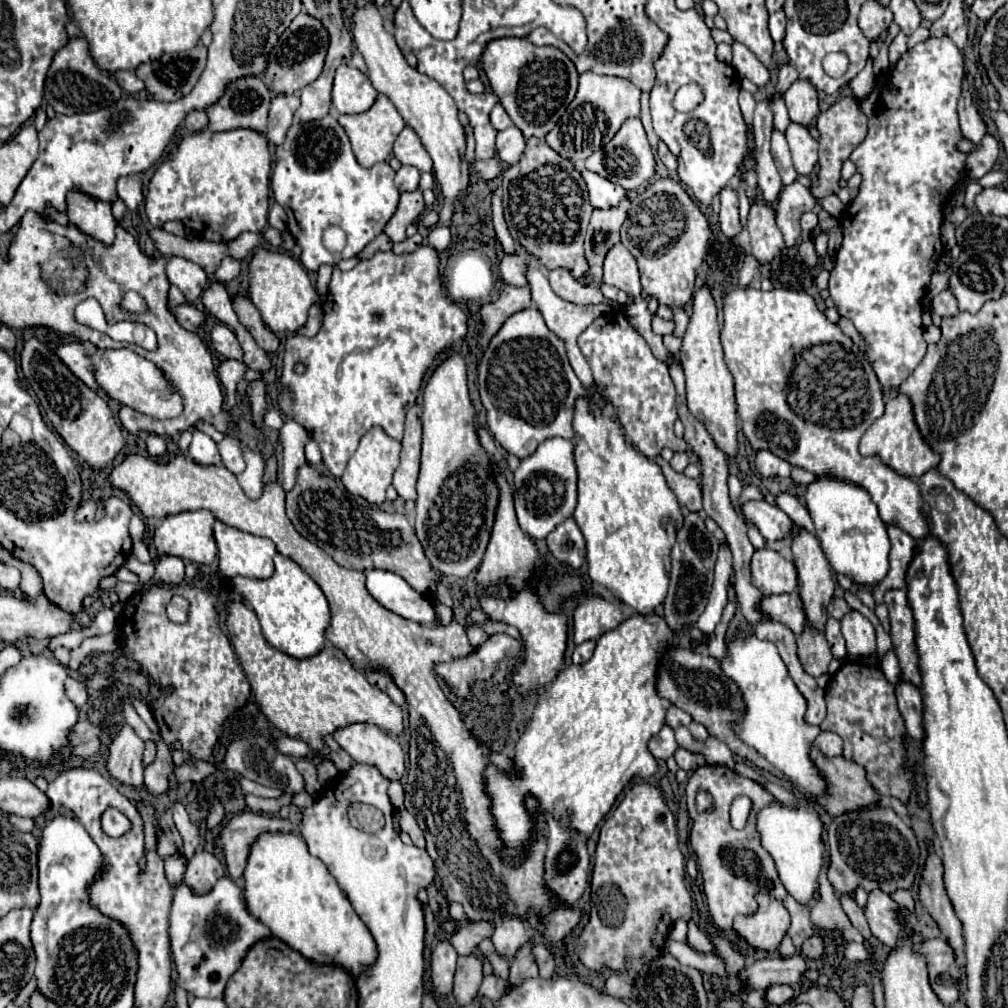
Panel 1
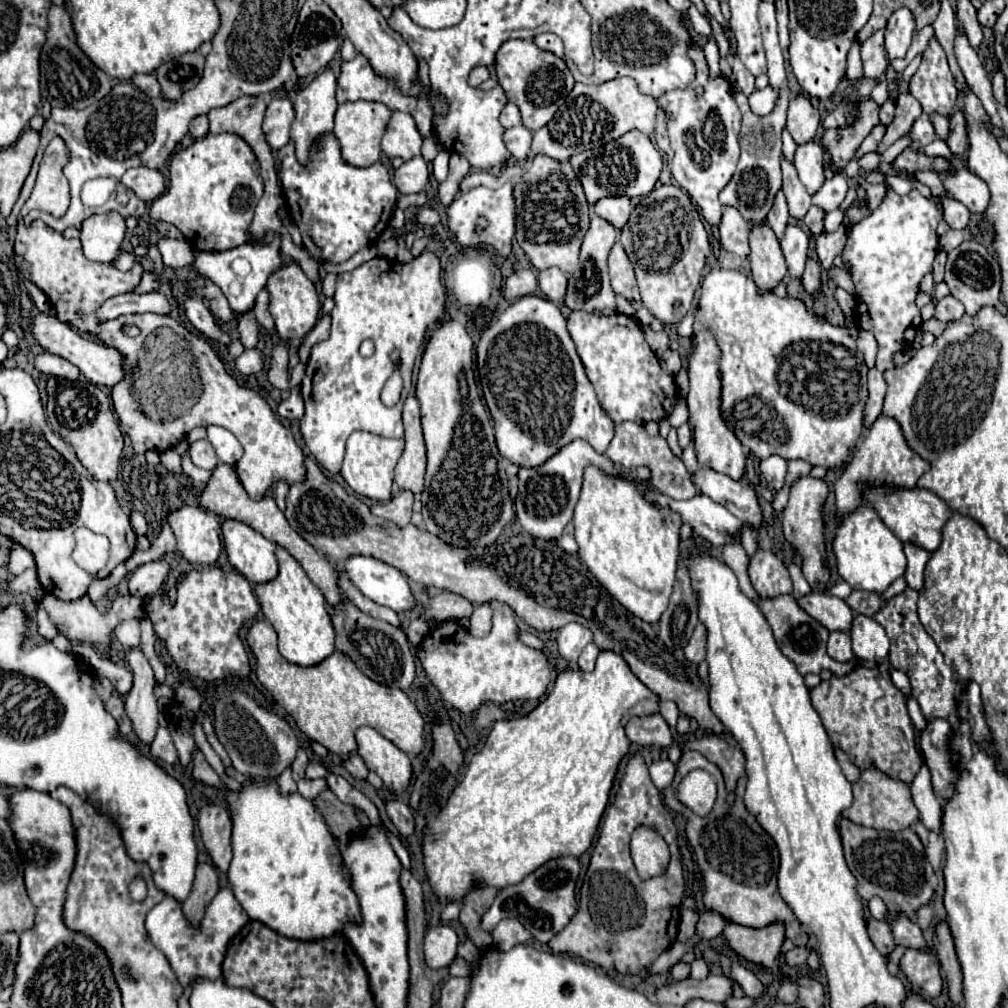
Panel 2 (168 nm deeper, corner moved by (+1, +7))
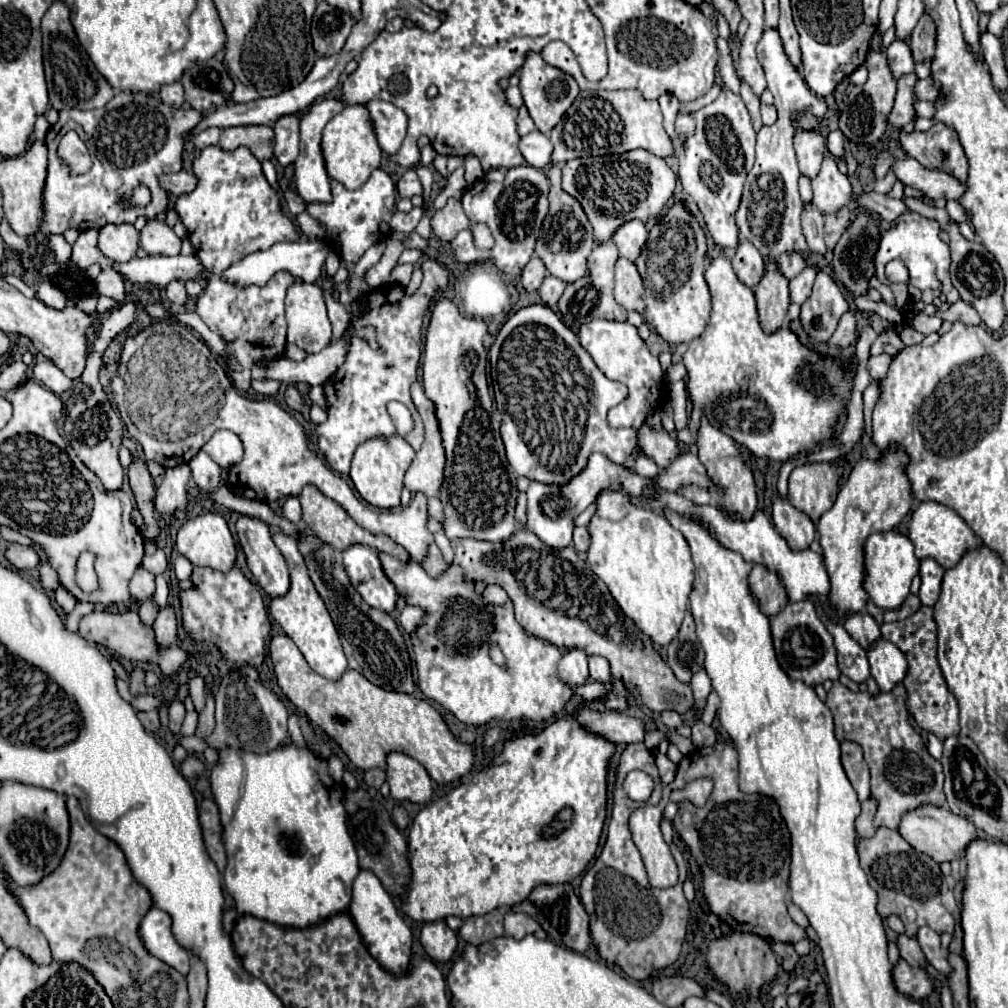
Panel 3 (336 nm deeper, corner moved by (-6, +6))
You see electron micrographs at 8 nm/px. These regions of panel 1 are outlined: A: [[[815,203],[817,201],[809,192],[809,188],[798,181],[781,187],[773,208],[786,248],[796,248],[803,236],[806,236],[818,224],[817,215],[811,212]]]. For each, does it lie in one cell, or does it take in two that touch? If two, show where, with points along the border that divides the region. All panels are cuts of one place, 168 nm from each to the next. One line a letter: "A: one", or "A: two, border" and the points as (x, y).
A: two, border (810, 211), (806, 211), (800, 217), (800, 232), (802, 236)

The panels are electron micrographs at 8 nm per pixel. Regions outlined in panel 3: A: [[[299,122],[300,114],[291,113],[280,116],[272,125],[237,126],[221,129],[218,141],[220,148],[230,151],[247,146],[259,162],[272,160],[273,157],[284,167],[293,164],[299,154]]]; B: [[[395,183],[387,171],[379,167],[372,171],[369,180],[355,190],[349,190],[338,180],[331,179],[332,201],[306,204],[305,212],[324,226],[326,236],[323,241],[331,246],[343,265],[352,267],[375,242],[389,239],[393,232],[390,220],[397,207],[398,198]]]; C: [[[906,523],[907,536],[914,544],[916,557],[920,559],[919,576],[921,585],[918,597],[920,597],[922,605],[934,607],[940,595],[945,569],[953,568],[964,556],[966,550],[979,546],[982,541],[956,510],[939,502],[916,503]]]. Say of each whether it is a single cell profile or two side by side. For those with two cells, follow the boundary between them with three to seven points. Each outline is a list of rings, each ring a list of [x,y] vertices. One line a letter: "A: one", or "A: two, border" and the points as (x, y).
A: two, border (272, 125), (274, 133), (273, 156)
B: one
C: two, border (920, 559), (929, 557), (945, 568)

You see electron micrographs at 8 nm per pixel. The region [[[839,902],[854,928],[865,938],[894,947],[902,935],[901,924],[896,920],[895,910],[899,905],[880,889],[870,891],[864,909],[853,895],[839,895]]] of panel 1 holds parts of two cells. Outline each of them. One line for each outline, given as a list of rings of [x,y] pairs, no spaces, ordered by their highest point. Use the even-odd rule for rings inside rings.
[[[880,889],[870,891],[864,907],[873,940],[877,943],[894,947],[902,935],[901,924],[896,920],[895,910],[899,905]]]
[[[843,894],[839,895],[839,902],[846,916],[849,918],[851,924],[854,928],[859,931],[859,933],[865,938],[865,940],[873,940],[872,932],[870,931],[868,922],[866,921],[866,916],[864,910],[858,905],[856,900],[854,900],[853,895]]]

